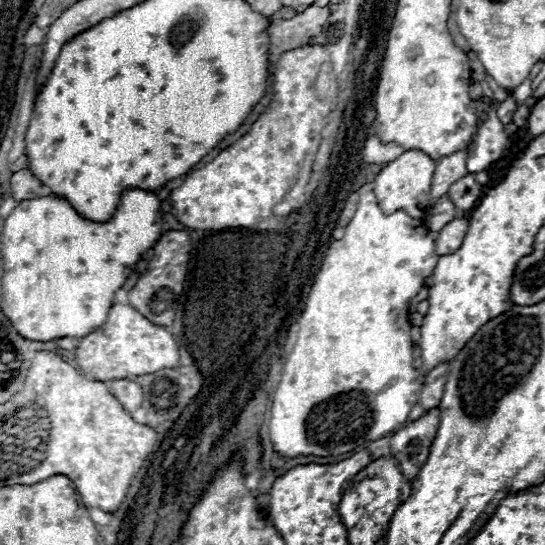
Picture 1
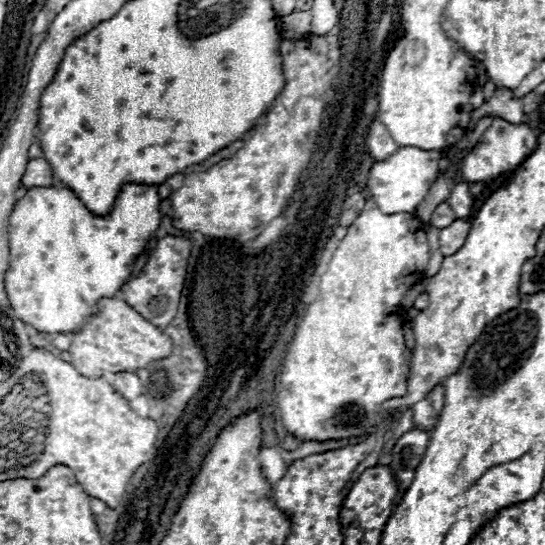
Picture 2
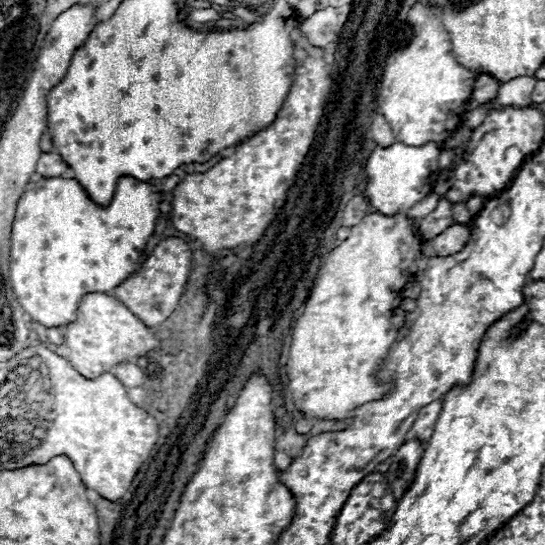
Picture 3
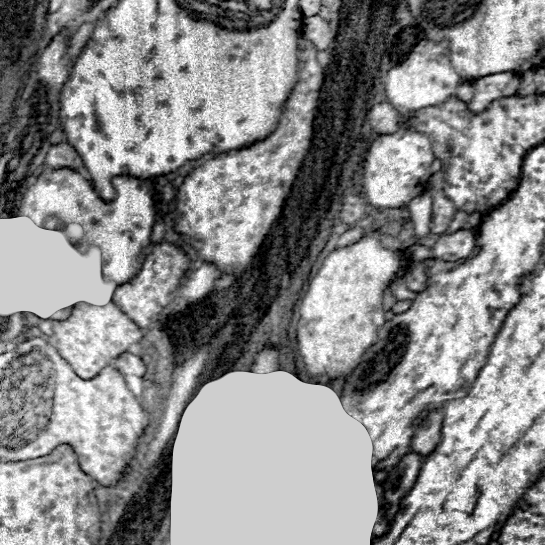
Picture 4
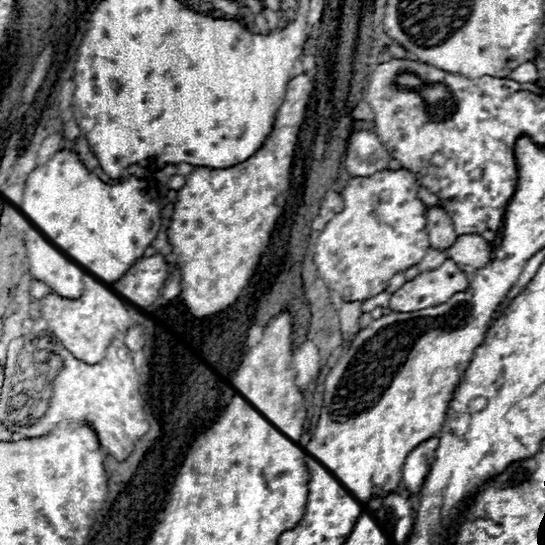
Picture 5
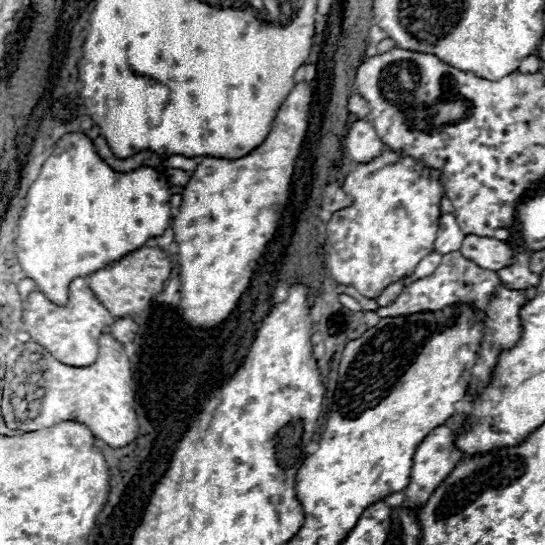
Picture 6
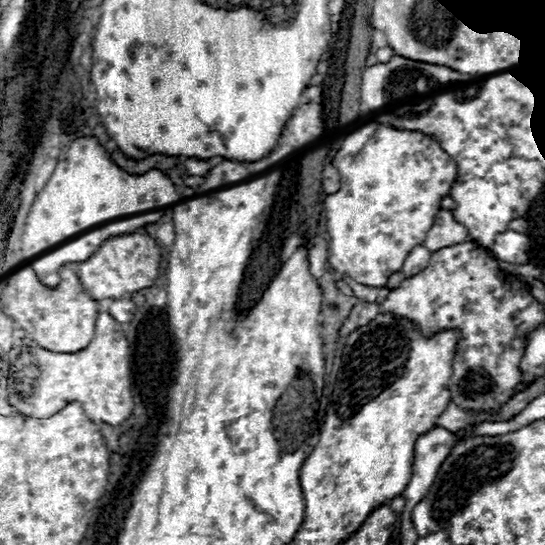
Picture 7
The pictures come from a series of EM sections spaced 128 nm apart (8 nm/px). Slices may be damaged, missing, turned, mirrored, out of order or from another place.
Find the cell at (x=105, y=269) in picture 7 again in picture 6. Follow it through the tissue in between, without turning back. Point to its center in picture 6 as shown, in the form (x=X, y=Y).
(x=126, y=287)

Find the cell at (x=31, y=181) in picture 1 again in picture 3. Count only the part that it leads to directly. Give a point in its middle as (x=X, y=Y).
(x=51, y=165)

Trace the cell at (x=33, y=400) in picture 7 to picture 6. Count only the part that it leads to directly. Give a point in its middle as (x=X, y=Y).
(x=101, y=396)

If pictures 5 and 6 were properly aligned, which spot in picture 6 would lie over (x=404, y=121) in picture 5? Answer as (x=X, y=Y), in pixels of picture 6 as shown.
(x=407, y=118)

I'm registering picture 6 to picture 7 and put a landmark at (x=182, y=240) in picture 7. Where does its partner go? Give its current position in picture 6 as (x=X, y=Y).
(x=187, y=250)

